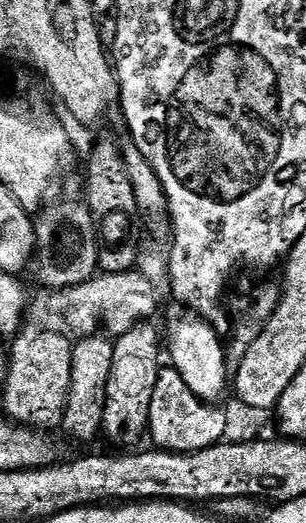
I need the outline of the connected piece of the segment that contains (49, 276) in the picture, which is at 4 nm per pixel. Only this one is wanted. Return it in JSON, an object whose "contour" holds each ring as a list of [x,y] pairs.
{"contour":[[[81,198],[66,199],[63,203],[43,206],[33,220],[34,258],[32,271],[46,289],[75,287],[99,274],[98,231],[90,216],[90,210]]]}

